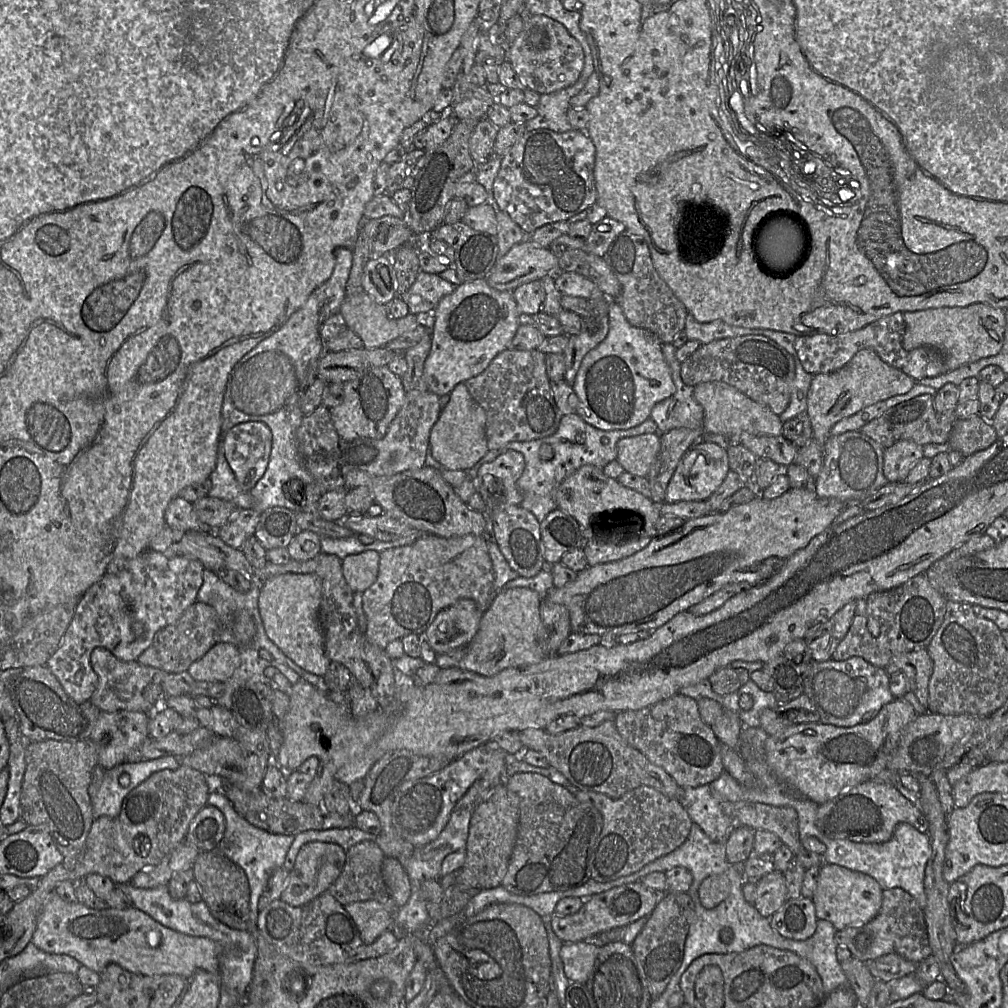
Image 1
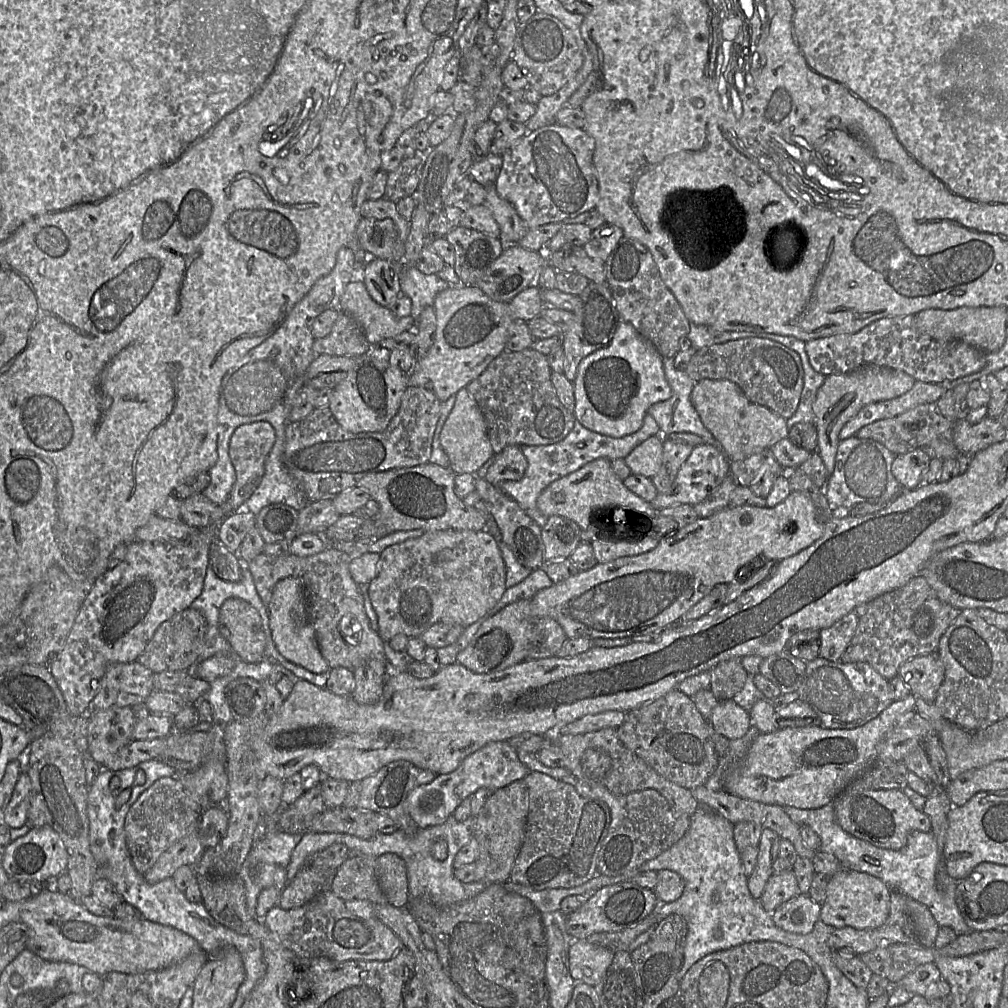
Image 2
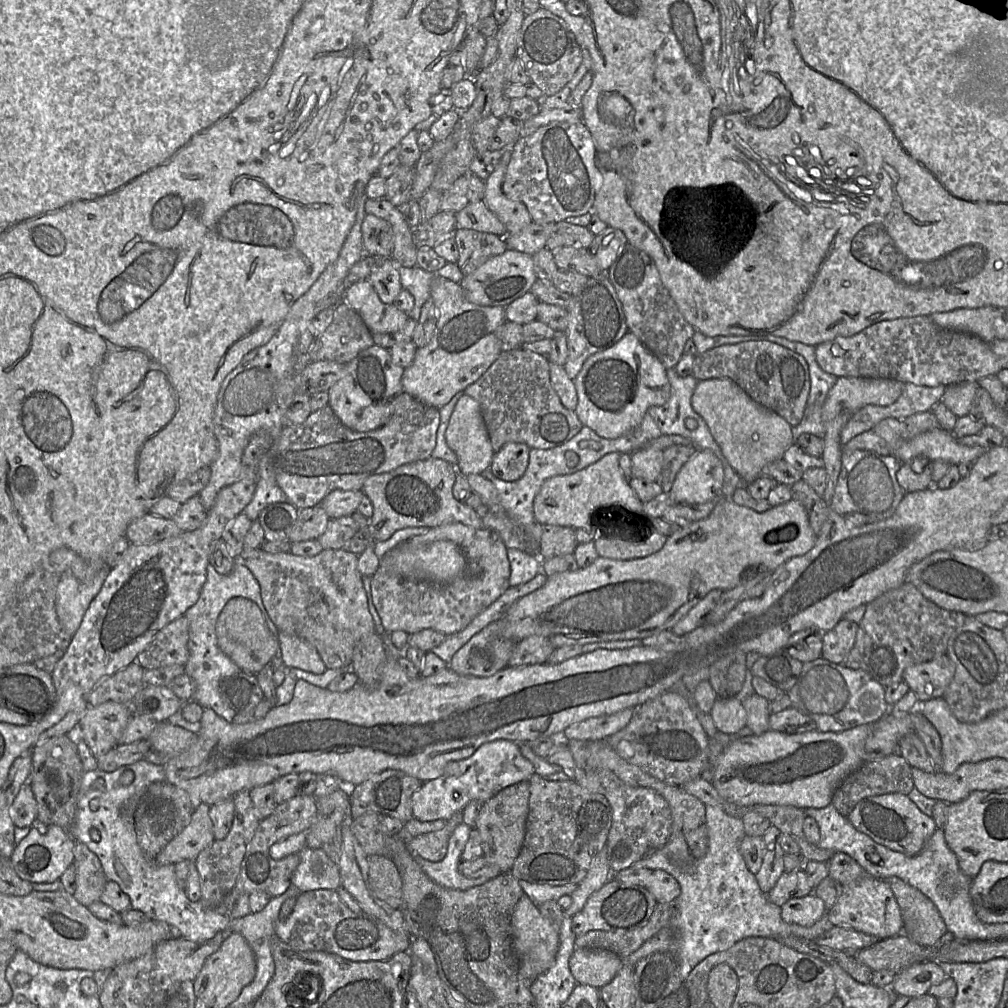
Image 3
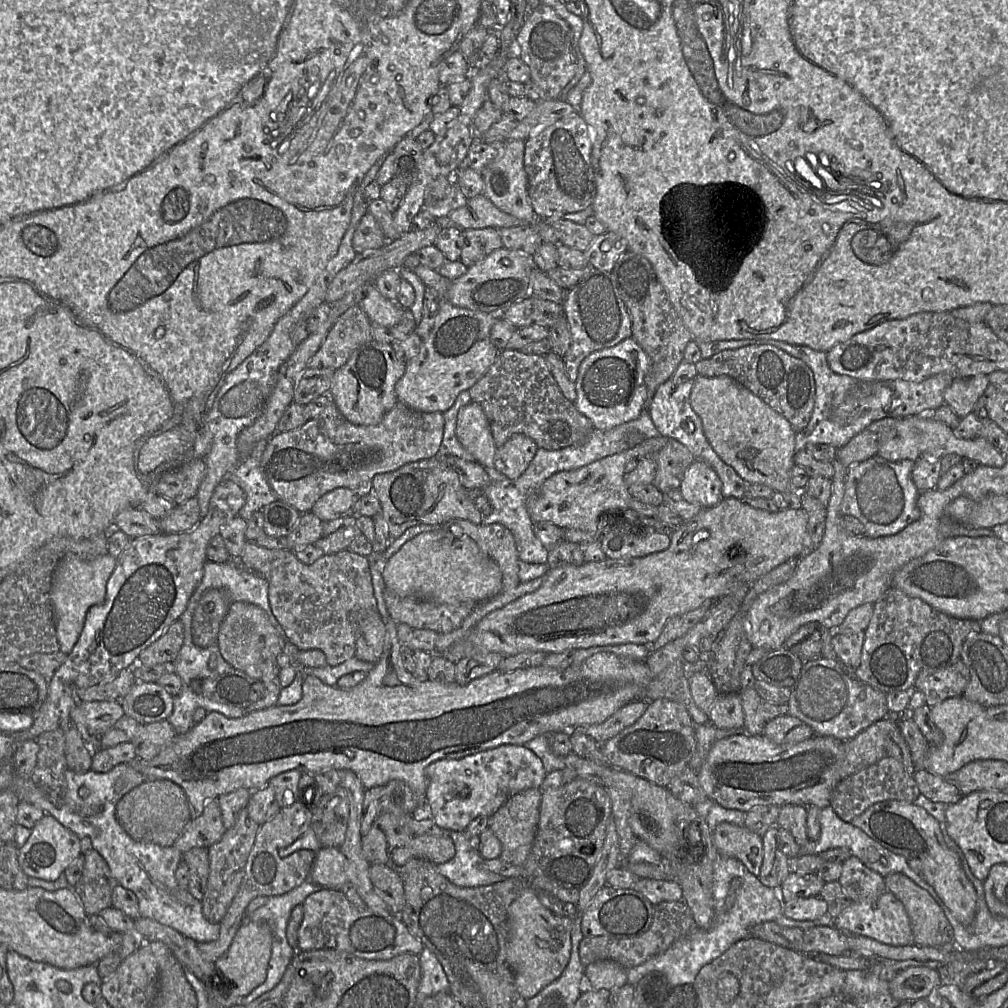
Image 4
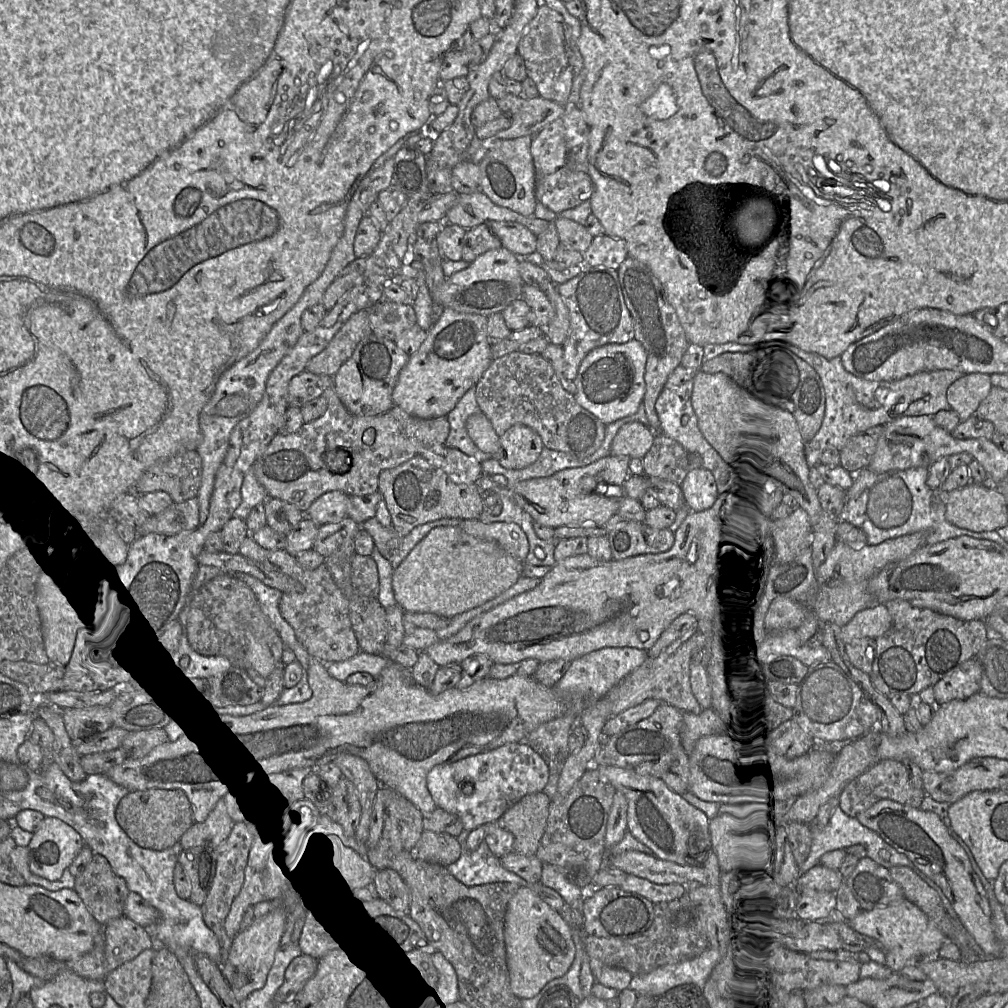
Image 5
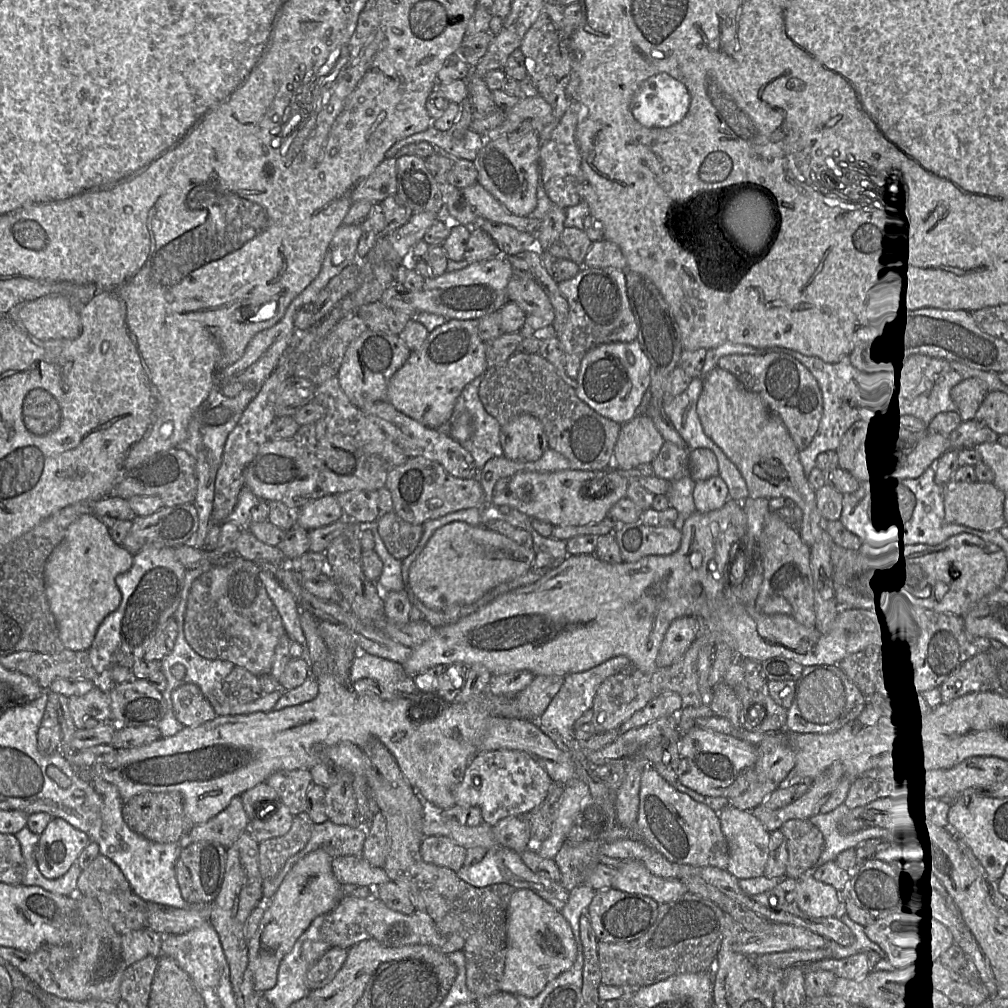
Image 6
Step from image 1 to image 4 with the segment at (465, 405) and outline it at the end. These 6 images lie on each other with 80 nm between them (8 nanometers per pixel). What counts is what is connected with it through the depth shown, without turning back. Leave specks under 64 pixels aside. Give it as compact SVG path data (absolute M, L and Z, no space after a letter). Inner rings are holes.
M471 401L457 415L456 436L462 446L483 467L493 467L497 447L482 407Z

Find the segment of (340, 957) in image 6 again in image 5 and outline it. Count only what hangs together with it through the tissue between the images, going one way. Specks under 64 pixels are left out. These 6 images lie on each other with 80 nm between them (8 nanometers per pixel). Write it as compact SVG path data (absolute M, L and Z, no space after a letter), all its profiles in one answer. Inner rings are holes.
M302 953L289 964L285 972L283 984L274 996L275 1005L283 1004L292 999L311 979L318 966L318 960Z

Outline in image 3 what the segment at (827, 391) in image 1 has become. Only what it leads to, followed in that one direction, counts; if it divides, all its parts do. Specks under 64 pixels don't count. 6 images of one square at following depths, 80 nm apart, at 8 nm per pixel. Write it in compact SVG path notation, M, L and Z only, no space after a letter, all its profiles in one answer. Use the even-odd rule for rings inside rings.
M839 377L830 389L822 408L822 421L825 426L824 450L821 459L828 475L824 500L830 504L841 471L842 445L840 433L851 416L866 405L886 406L894 403L902 394L904 383L890 378Z

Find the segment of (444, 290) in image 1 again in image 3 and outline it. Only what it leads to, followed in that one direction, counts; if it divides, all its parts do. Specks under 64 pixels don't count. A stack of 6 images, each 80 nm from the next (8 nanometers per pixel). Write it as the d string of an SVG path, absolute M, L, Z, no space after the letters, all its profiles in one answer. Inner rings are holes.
M398 266L400 281L403 289L408 290L415 298L414 308L409 313L410 317L417 321L420 318L422 306L431 298L431 283L435 273L427 272L416 266Z

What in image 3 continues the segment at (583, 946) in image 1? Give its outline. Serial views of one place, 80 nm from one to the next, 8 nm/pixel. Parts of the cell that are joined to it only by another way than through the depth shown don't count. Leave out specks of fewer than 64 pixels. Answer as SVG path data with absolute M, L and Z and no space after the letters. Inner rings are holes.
M579 949L569 960L570 971L578 984L600 989L608 984L622 966L622 959L603 949Z

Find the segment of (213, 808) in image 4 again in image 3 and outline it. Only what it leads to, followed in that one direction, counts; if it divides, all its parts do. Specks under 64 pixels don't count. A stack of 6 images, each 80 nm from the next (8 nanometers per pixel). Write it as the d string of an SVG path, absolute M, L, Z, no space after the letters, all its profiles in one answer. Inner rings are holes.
M210 805L196 807L189 823L155 857L158 866L194 861L197 855L215 839L209 817Z

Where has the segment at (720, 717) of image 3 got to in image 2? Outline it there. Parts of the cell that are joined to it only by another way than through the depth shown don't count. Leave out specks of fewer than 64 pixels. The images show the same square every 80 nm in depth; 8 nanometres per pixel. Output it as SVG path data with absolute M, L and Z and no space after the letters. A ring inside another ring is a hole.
M733 699L719 701L709 721L713 729L728 740L741 738L752 725L750 713Z

